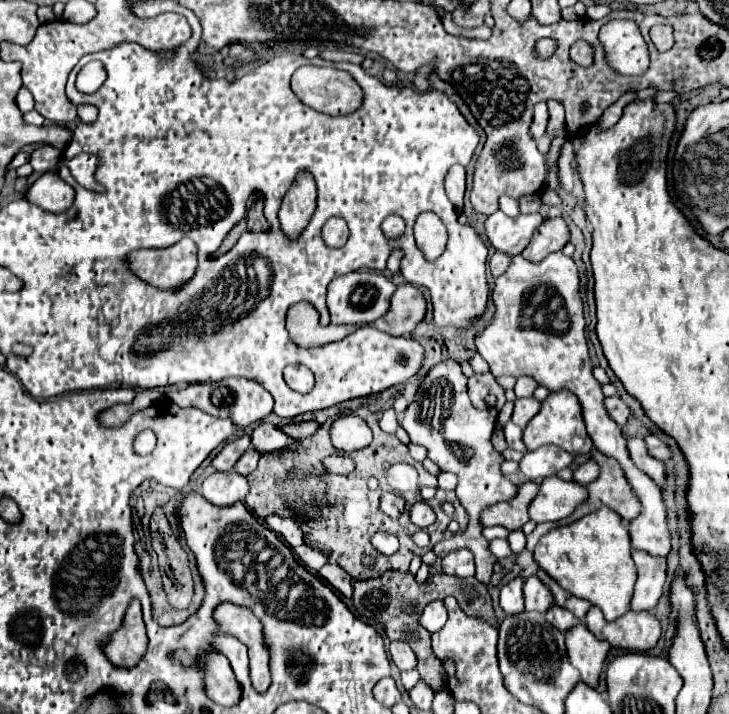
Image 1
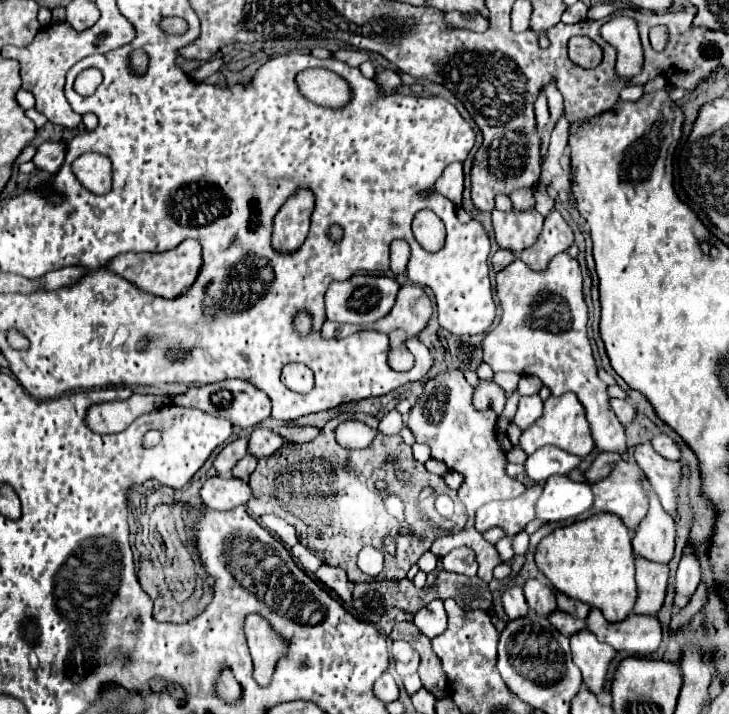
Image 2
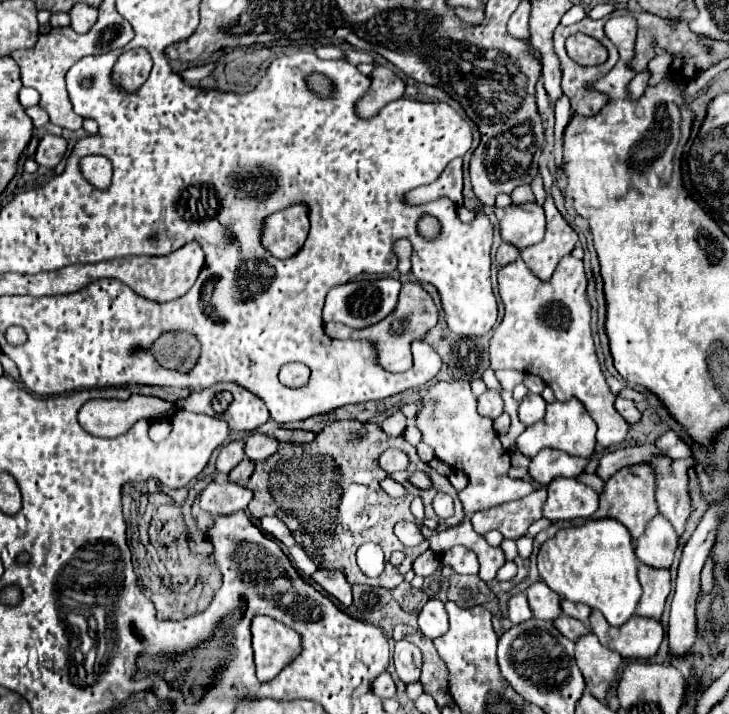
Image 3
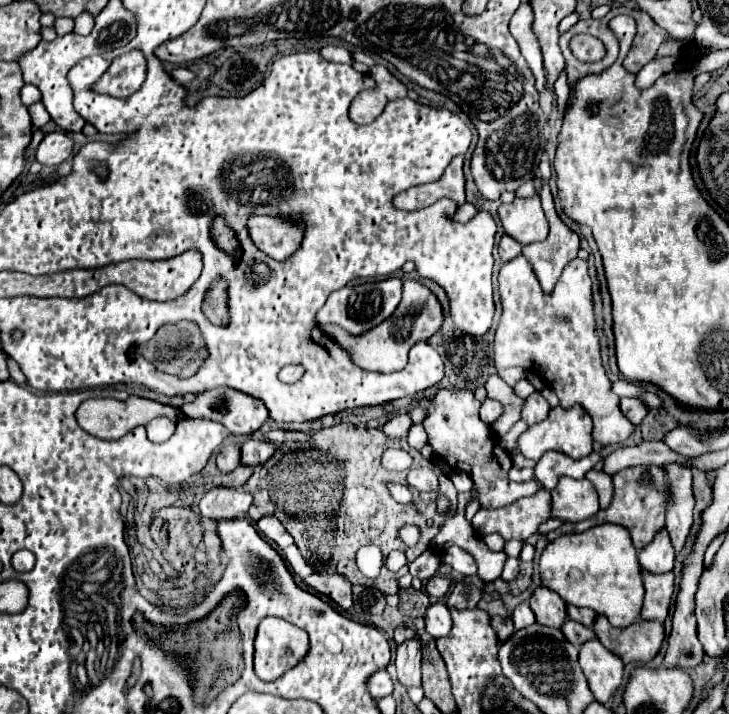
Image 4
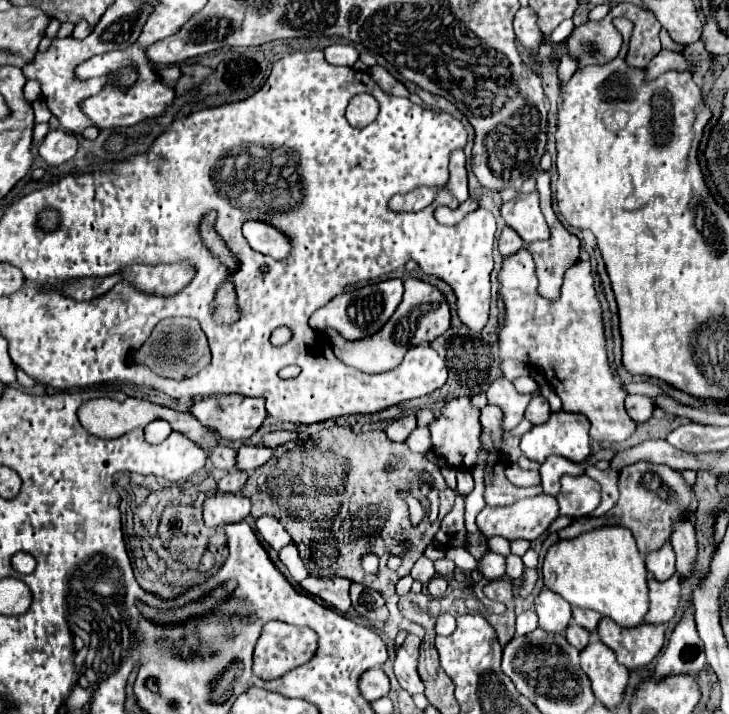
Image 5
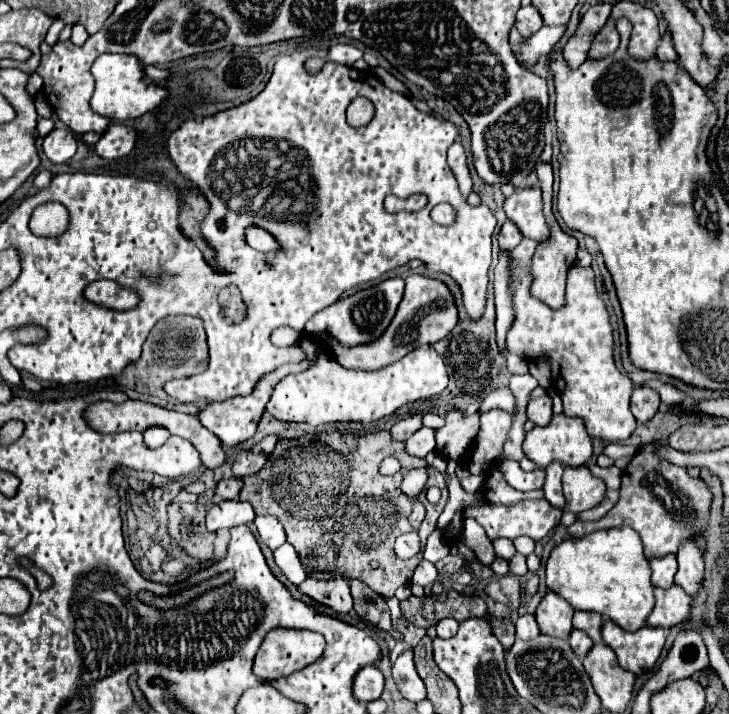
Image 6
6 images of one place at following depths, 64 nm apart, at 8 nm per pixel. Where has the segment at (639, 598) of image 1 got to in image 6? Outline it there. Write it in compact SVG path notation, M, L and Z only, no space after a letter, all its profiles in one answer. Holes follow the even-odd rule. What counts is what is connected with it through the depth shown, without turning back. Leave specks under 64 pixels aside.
M674 584L668 590L656 588L654 596L656 596L656 606L648 616L648 626L674 628L680 626L684 620L688 620L692 598L678 584Z

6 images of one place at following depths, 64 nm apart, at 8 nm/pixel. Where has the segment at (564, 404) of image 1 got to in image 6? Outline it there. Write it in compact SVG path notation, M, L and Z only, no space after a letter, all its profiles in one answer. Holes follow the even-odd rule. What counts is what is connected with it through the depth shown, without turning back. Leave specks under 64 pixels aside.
M558 414L550 420L548 426L540 428L532 428L528 434L526 434L526 440L524 440L524 454L536 462L540 468L546 468L550 462L558 460L566 466L572 466L572 468L578 468L578 466L584 466L590 456L592 456L592 438L586 434L586 428L584 428L584 422L582 420L576 420L576 418L568 418L564 414Z

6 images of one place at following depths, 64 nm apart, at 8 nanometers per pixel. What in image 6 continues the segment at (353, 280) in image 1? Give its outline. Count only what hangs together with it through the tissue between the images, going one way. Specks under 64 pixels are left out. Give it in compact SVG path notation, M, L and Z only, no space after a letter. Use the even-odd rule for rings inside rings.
M390 278L380 282L378 286L360 290L344 300L338 300L336 304L320 310L312 320L306 322L306 332L316 334L316 332L330 332L342 346L362 346L368 342L374 342L384 334L388 324L392 322L396 308L402 300L404 292L404 280L402 278Z

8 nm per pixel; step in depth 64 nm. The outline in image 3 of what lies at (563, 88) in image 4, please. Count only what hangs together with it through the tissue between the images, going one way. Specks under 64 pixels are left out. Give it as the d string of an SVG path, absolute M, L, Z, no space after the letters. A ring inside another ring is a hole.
M562 94L562 96L560 96L560 100L556 102L554 112L556 112L556 132L554 132L554 134L556 134L556 138L562 138L564 128L566 128L566 120L568 120L568 116L572 116L570 100L568 100L568 96L566 96L566 94Z

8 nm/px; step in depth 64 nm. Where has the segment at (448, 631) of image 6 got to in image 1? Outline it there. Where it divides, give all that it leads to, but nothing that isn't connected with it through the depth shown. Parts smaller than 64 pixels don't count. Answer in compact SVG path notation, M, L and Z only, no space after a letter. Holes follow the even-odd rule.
M442 600L430 602L430 604L424 608L424 612L420 614L420 620L418 620L418 622L420 622L420 626L426 628L430 634L442 630L444 624L446 624L446 608L444 608L444 602L442 602Z

